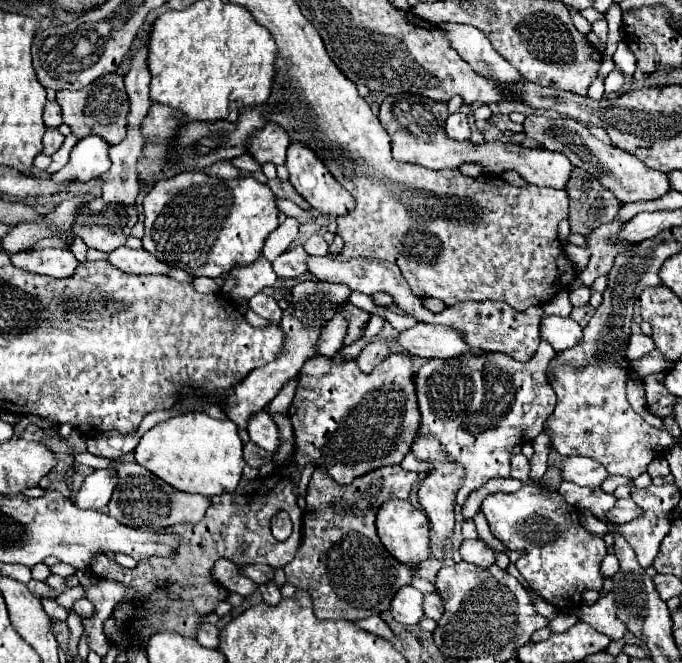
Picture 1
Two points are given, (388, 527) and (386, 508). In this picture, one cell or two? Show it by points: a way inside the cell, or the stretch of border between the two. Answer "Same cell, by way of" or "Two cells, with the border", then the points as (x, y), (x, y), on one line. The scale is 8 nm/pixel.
Same cell, by way of (387, 527)

